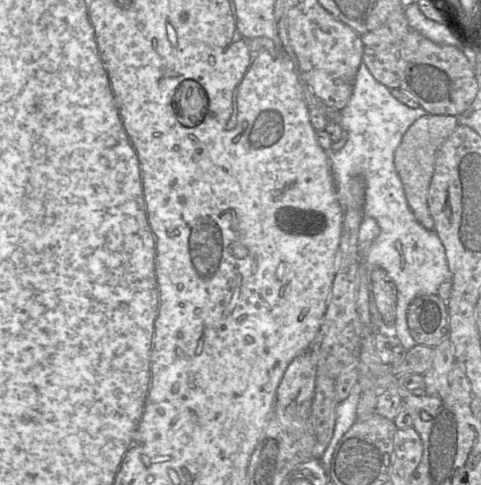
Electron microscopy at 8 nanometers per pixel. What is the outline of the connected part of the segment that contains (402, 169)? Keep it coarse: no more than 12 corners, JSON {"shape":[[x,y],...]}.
{"shape":[[426,114],[394,155],[408,205],[427,230],[436,154],[460,119]]}

